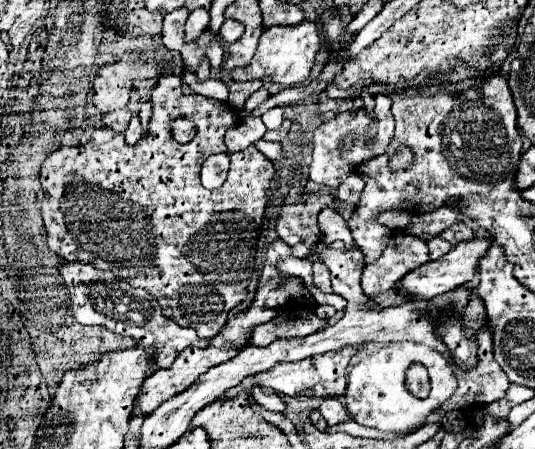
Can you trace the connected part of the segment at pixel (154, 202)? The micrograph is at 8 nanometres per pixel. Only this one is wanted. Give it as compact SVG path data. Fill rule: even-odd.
M178 74L160 78L152 92L150 134L140 138L138 144L128 146L124 134L104 126L94 130L86 144L62 146L46 156L40 170L40 182L44 188L42 218L48 232L48 248L68 262L90 262L98 270L110 270L116 278L144 288L160 302L166 318L172 318L180 326L194 328L200 338L214 338L226 326L234 306L244 302L248 294L248 282L254 276L256 232L260 232L266 210L266 192L274 178L272 162L250 146L244 152L232 154L234 166L222 188L206 190L202 186L200 168L206 156L226 152L224 134L236 124L238 114L224 108L218 100L184 94L182 78ZM212 112L216 118L204 118L204 114ZM176 118L190 118L196 124L198 134L192 142L178 144L172 140L170 122ZM146 206L156 208L156 212L146 210Z

